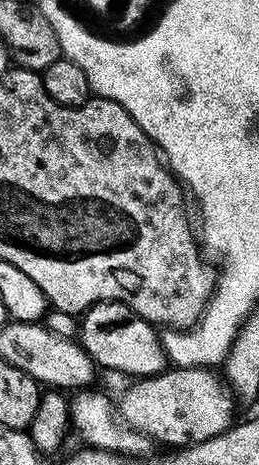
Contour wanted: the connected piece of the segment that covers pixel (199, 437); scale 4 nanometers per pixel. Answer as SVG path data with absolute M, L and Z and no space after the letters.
M172 367L155 377L142 377L131 382L128 394L118 401L118 413L125 425L145 433L154 442L166 447L183 447L205 441L231 428L234 417L235 400L226 390L223 380L206 367Z

